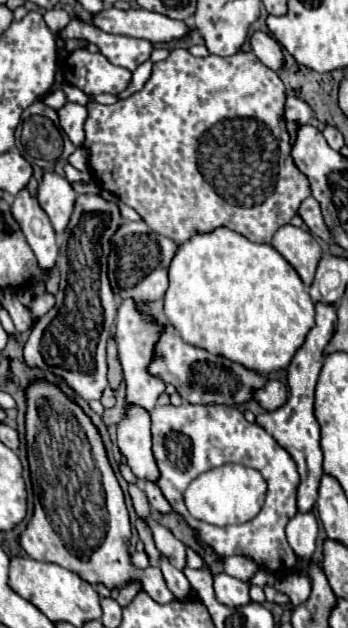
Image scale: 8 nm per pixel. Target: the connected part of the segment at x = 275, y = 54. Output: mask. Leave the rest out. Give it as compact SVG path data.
M257 30L257 32L253 32L249 44L251 44L253 54L255 54L267 68L271 68L271 70L277 72L277 70L283 66L281 46L279 46L279 42L277 42L275 38L271 38L269 34Z

